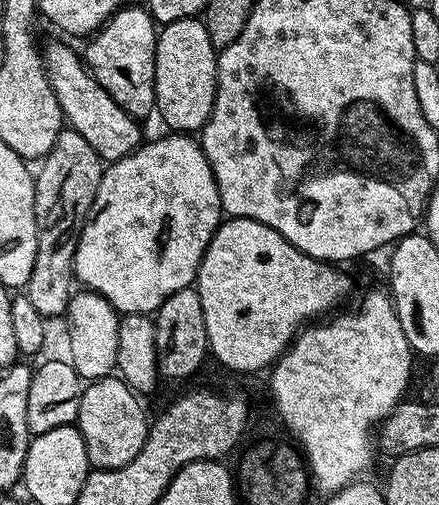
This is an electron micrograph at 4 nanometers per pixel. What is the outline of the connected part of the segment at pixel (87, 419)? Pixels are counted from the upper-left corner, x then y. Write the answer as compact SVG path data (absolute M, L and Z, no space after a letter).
M115 374L92 380L84 387L77 427L85 442L87 463L92 469L120 468L141 454L141 446L147 441L149 416L143 413L139 400L130 385Z

